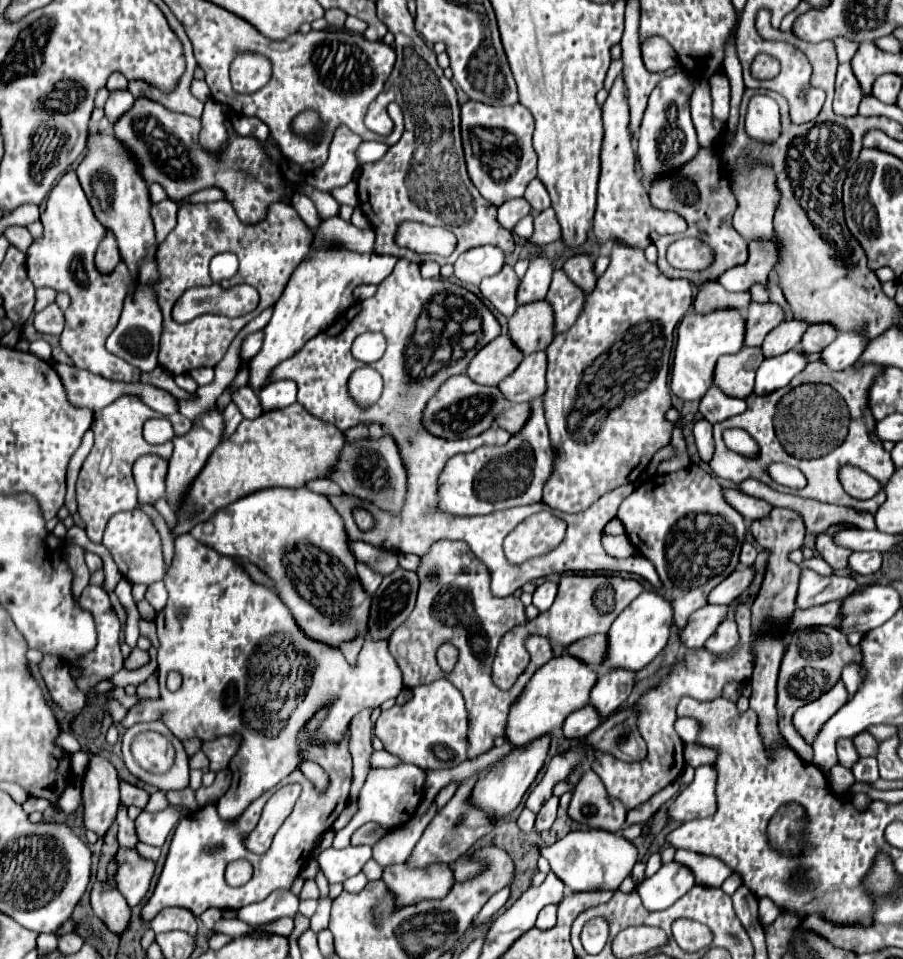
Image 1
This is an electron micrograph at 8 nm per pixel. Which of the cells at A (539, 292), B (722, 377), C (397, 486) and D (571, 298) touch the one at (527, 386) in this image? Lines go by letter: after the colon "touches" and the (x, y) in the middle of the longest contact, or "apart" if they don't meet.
A: apart
B: apart
C: apart
D: apart

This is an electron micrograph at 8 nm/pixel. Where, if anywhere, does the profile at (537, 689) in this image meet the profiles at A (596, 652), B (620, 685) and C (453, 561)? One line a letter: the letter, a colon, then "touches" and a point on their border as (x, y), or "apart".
A: touches (582, 661)
B: touches (592, 688)
C: touches (516, 699)

